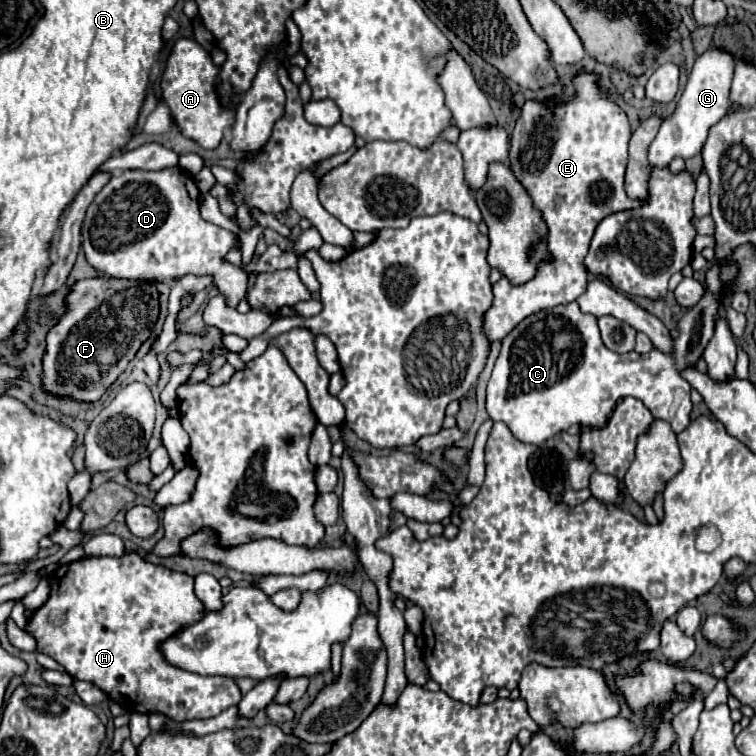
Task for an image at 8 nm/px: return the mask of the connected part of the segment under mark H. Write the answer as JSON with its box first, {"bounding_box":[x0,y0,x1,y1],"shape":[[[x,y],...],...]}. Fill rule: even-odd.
{"bounding_box":[26,551,242,721],"shape":[[[126,551],[122,557],[82,557],[74,563],[68,563],[68,565],[60,565],[56,571],[52,571],[48,575],[48,583],[50,583],[50,597],[48,601],[38,607],[30,617],[28,617],[28,623],[26,623],[26,633],[30,633],[36,641],[38,641],[38,651],[52,657],[54,661],[58,661],[66,673],[70,673],[74,679],[82,679],[82,681],[90,681],[94,683],[96,687],[100,687],[114,703],[118,703],[122,709],[128,709],[128,711],[136,711],[136,713],[162,713],[174,721],[190,721],[190,719],[208,719],[208,717],[216,717],[218,713],[222,713],[224,709],[228,709],[230,705],[238,705],[238,701],[242,699],[240,695],[240,689],[236,687],[234,679],[230,677],[202,677],[202,675],[196,675],[196,673],[188,673],[188,671],[182,671],[178,667],[172,667],[164,661],[162,653],[158,651],[158,645],[168,639],[170,635],[174,635],[176,631],[196,623],[202,615],[204,615],[204,605],[202,601],[194,595],[194,579],[190,575],[184,575],[184,573],[176,573],[164,565],[154,565],[146,559],[142,559],[138,553],[134,551]]]}

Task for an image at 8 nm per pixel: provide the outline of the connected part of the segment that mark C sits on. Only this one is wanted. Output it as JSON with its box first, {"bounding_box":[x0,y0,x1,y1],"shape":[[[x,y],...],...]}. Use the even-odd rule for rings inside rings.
{"bounding_box":[486,265,722,445],"shape":[[[712,265],[712,269],[706,273],[706,295],[692,309],[688,309],[688,313],[678,323],[680,335],[676,337],[674,355],[660,353],[658,349],[652,349],[646,355],[640,355],[636,351],[618,355],[610,351],[600,339],[598,319],[594,315],[582,313],[576,301],[572,301],[570,305],[558,305],[526,317],[502,341],[500,355],[496,359],[486,389],[486,411],[490,419],[506,423],[518,441],[542,445],[548,439],[552,439],[556,433],[566,431],[570,425],[580,425],[582,429],[604,427],[618,399],[636,397],[650,409],[654,417],[668,421],[674,433],[680,433],[688,425],[690,411],[692,411],[690,383],[680,377],[680,369],[684,369],[686,365],[694,365],[704,353],[704,347],[714,333],[714,321],[718,319],[722,307],[722,301],[718,297],[720,289],[722,283],[718,279],[718,269],[716,265]]]}

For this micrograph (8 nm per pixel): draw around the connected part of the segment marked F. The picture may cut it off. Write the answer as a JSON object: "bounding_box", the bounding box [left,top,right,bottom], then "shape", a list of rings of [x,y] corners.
{"bounding_box":[42,275,160,403],"shape":[[[106,275],[76,281],[66,295],[66,311],[58,319],[58,325],[54,325],[54,329],[50,329],[46,335],[46,351],[42,357],[42,389],[54,397],[96,403],[116,381],[116,377],[124,373],[140,345],[152,335],[160,311],[158,297],[160,293],[156,289],[156,281],[130,281]]]}

